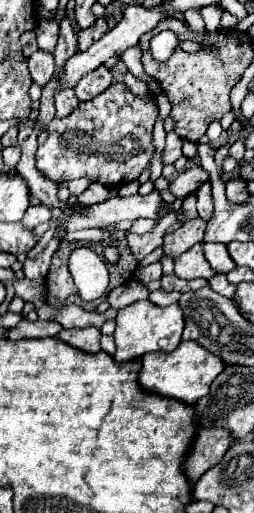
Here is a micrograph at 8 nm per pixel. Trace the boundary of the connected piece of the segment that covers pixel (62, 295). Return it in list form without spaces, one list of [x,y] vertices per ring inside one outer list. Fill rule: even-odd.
[[[61,242],[57,252],[53,254],[53,260],[51,260],[51,270],[45,278],[45,284],[47,284],[47,302],[51,306],[63,306],[63,304],[77,304],[85,310],[93,310],[95,304],[91,302],[83,302],[77,294],[77,288],[73,284],[73,278],[69,274],[69,268],[67,268],[67,260],[71,256],[71,252],[75,250],[75,246],[89,246],[93,248],[95,252],[101,250],[101,242],[77,242],[77,244],[69,244],[69,242]]]

